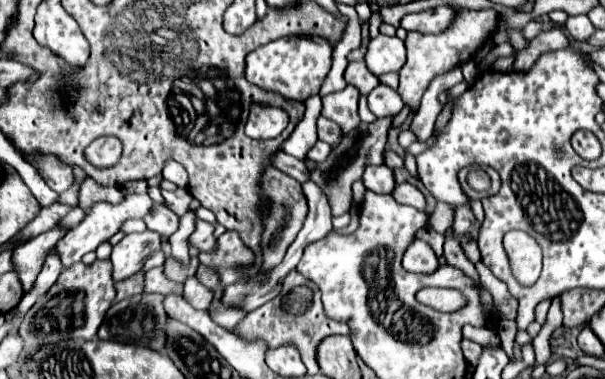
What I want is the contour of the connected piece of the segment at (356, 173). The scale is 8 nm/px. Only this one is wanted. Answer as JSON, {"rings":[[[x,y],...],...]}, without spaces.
{"rings":[[[376,120],[372,124],[362,122],[358,126],[358,130],[354,130],[354,134],[348,134],[336,150],[330,152],[330,156],[318,164],[318,170],[312,172],[312,180],[326,192],[330,206],[332,206],[332,216],[340,216],[344,212],[350,210],[350,202],[352,202],[352,182],[362,178],[366,166],[370,164],[382,164],[384,158],[384,146],[386,146],[386,136],[388,136],[388,128],[390,128],[392,120]]]}

